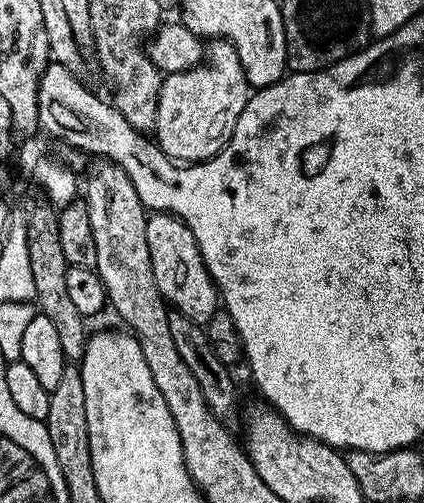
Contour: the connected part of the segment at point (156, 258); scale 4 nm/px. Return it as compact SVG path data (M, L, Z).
M151 213L147 222L148 248L160 295L175 310L196 324L207 325L219 309L219 289L204 267L193 232L171 213Z

